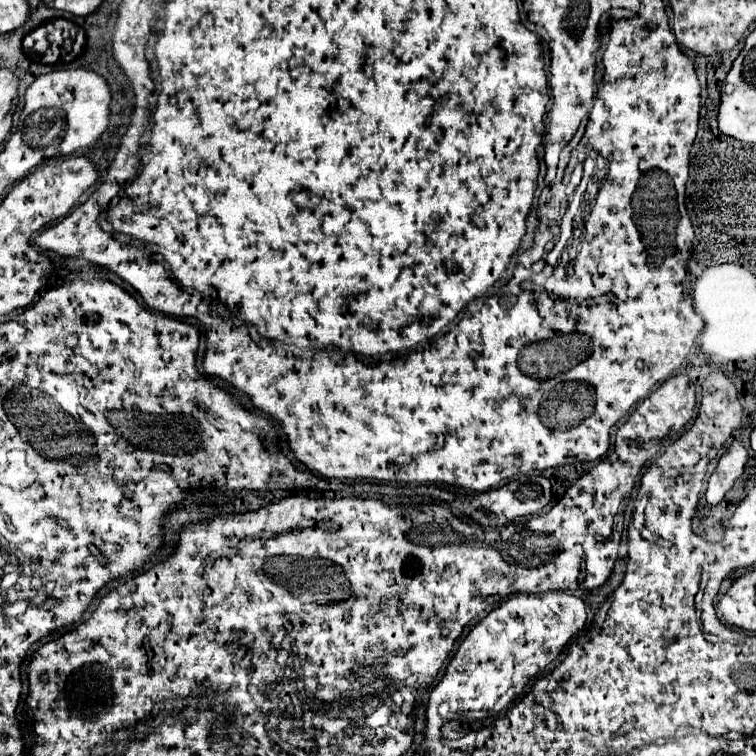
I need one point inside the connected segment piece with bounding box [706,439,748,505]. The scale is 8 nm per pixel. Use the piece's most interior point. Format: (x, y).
(731, 465)

